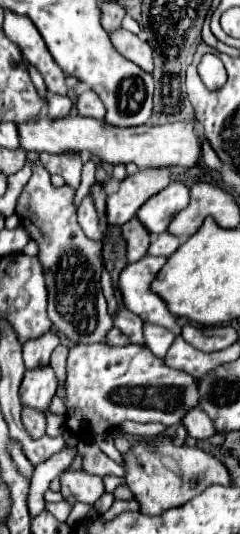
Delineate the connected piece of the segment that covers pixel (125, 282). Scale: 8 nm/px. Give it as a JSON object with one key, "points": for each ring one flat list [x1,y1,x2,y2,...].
{"points":[[150,255,142,257,136,263,128,263,120,271,118,291,122,295,122,305,128,311,136,313,144,323,162,325,180,335,180,325,174,319,174,315,170,317,170,311,166,309,164,301,150,291,150,283,164,263,166,257,150,257]]}

